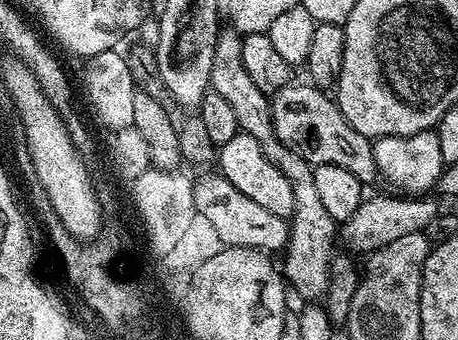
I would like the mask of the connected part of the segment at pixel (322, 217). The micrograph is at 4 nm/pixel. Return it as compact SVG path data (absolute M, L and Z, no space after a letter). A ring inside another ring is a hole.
M232 29L222 30L218 34L209 86L233 106L241 131L255 137L265 156L281 170L287 181L291 181L291 191L295 193L295 209L289 219L289 246L283 255L283 274L292 290L294 287L303 298L309 299L305 301L321 301L328 293L331 265L335 256L333 246L338 246L339 243L339 224L333 220L331 213L327 213L321 202L311 164L288 145L278 141L273 128L270 96L264 95L255 85L255 81L251 81L247 69L243 69L241 41L242 36Z

